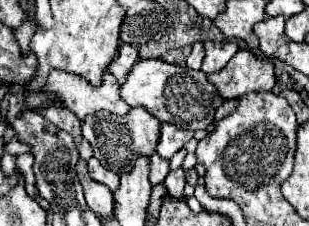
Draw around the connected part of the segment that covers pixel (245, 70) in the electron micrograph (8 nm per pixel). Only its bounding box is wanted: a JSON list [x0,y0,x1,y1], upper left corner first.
[208,50,276,100]

